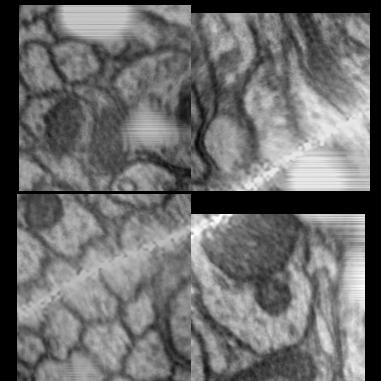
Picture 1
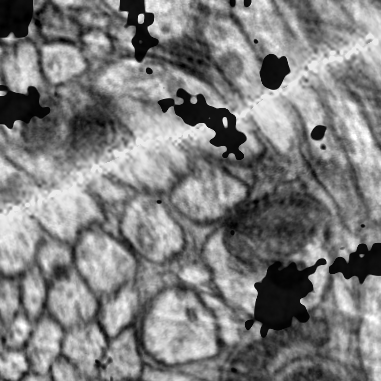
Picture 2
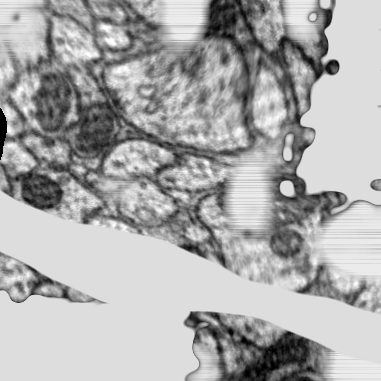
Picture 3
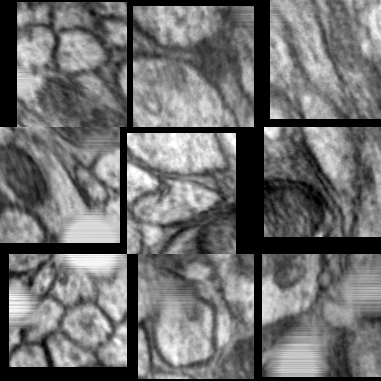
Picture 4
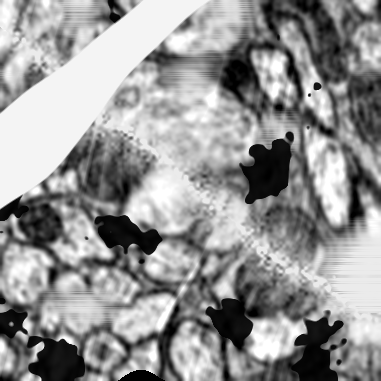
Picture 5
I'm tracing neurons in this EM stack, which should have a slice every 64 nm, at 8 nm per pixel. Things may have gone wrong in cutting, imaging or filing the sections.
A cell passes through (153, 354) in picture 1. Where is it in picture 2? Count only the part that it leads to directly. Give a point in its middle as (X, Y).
(121, 363)

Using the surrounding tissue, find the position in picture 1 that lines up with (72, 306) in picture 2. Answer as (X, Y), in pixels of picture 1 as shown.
(91, 300)

